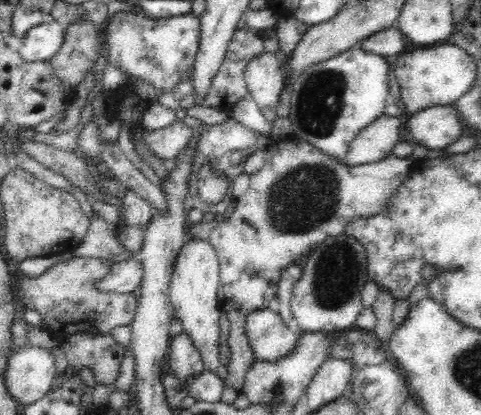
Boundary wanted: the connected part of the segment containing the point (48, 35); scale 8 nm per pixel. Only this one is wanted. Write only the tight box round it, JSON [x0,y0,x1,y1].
[18,18,66,62]

